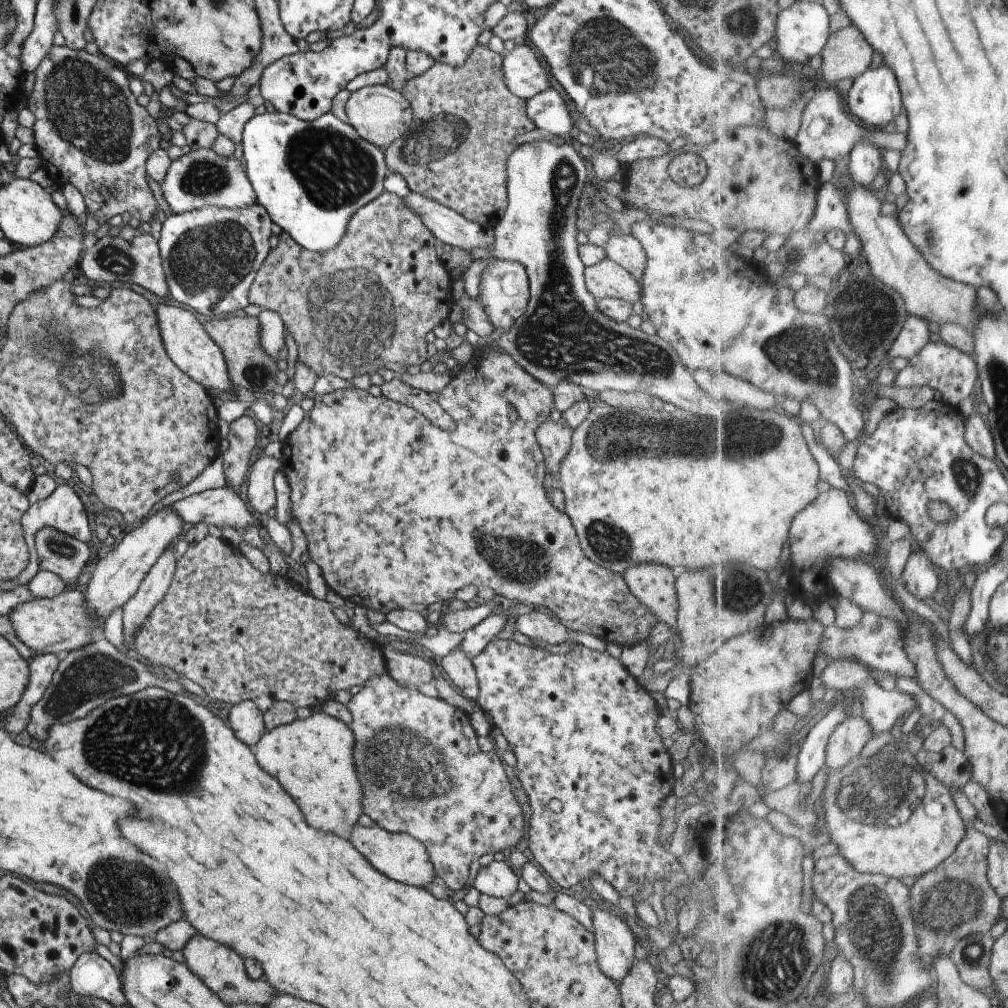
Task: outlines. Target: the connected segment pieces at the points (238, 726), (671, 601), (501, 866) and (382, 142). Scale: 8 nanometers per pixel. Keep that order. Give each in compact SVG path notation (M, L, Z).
M243 700L235 703L227 713L228 727L235 738L252 748L265 732L262 713L255 702Z
M647 562L627 568L622 577L629 594L645 606L657 622L675 630L678 602L671 569Z
M493 860L487 866L479 867L470 886L481 895L508 899L517 890L518 879L518 872L507 860Z
M383 83L379 86L364 86L350 93L344 106L347 123L369 144L380 149L386 149L391 142L399 140L401 134L409 130L412 121L410 104L400 92Z

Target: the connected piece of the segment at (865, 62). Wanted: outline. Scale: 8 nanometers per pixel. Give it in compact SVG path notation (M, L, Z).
M851 25L834 32L823 49L819 82L832 85L839 80L855 80L866 73L873 62L874 46L858 26Z

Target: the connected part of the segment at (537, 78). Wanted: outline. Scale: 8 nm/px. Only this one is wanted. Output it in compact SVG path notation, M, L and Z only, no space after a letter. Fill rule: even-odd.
M528 43L510 45L502 54L503 84L519 98L533 98L549 88L548 69Z

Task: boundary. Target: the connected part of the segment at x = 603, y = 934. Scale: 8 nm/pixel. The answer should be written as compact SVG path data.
M598 906L591 913L597 967L619 983L635 962L636 930L613 911Z

